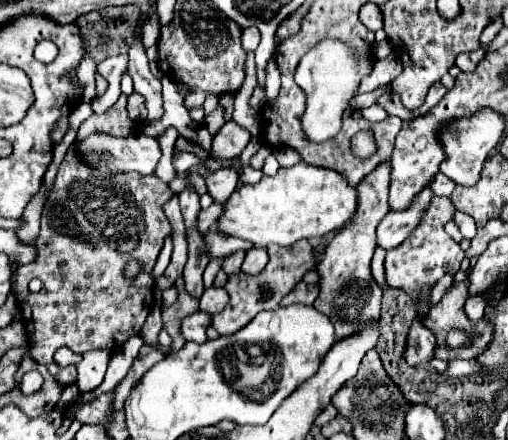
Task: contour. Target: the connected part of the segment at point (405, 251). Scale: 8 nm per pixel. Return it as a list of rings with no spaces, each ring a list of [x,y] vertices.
[[[432,197],[430,207],[422,215],[418,227],[410,233],[410,237],[402,245],[398,245],[396,249],[390,249],[384,259],[386,283],[390,287],[404,289],[414,297],[420,297],[418,301],[420,317],[426,317],[428,313],[428,301],[430,301],[428,291],[432,289],[432,285],[446,273],[456,273],[464,259],[464,251],[460,249],[460,245],[452,237],[448,237],[444,231],[444,223],[452,219],[452,213],[454,213],[454,205],[448,197]]]

